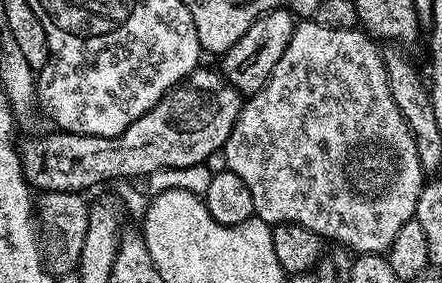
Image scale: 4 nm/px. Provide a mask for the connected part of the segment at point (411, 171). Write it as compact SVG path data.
M302 20L294 27L294 35L284 48L284 56L280 56L280 64L272 72L272 76L255 94L245 99L240 116L232 128L224 147L227 154L227 169L248 186L252 194L254 214L271 224L280 222L295 222L304 228L308 228L313 234L323 240L335 238L335 243L345 244L351 251L363 254L377 254L390 249L392 240L396 238L396 232L408 224L408 220L414 217L418 196L424 185L424 171L418 153L414 137L410 134L404 116L400 116L397 104L392 100L392 92L388 88L386 79L386 65L383 55L373 46L375 43L361 29L337 30L336 28L324 28L313 20Z

